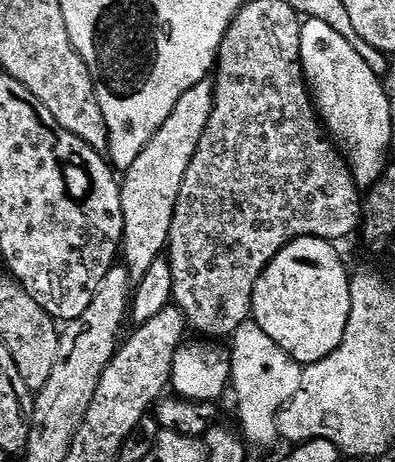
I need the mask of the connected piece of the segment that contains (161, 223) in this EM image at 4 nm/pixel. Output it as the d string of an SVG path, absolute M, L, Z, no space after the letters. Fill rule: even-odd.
M208 79L186 91L186 95L178 99L174 111L170 111L170 119L162 123L138 159L134 159L134 163L123 174L120 187L124 216L123 256L156 257L167 250L174 207L182 191L184 176L190 167L190 159L194 159L194 151L198 151L206 123L210 123L213 92L213 82Z

